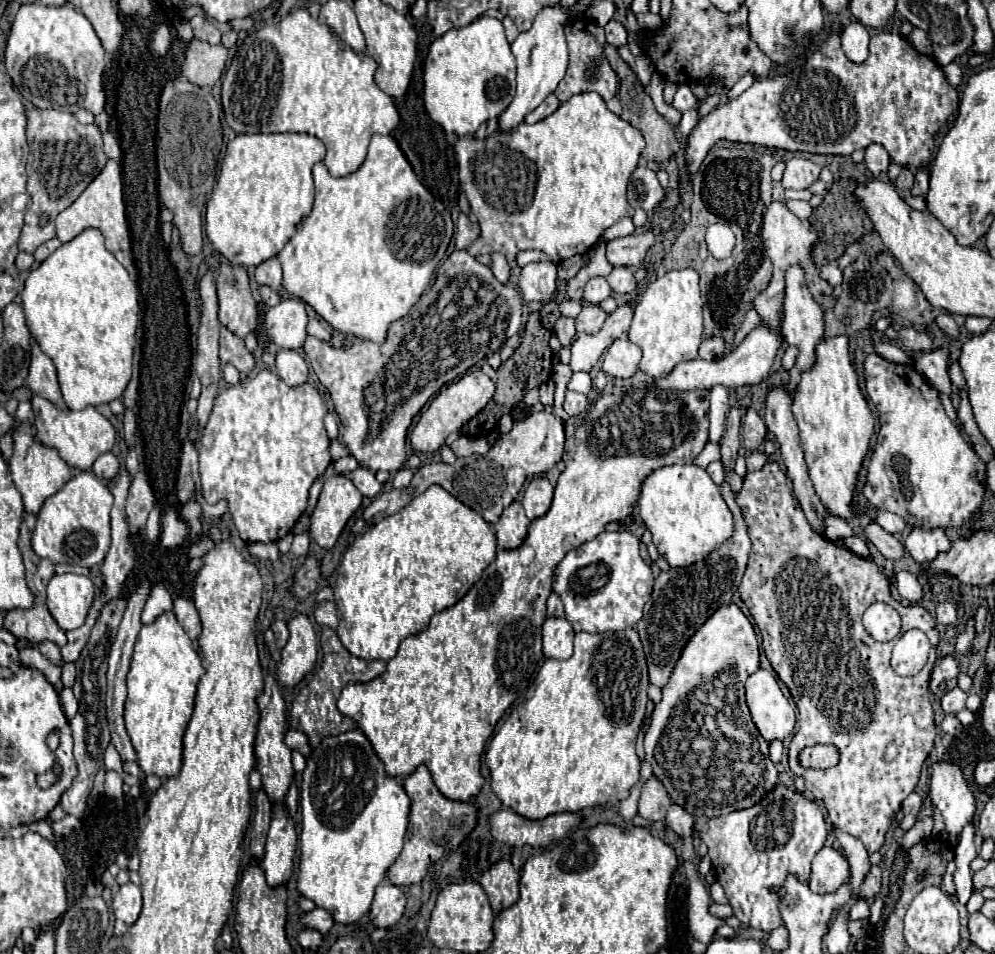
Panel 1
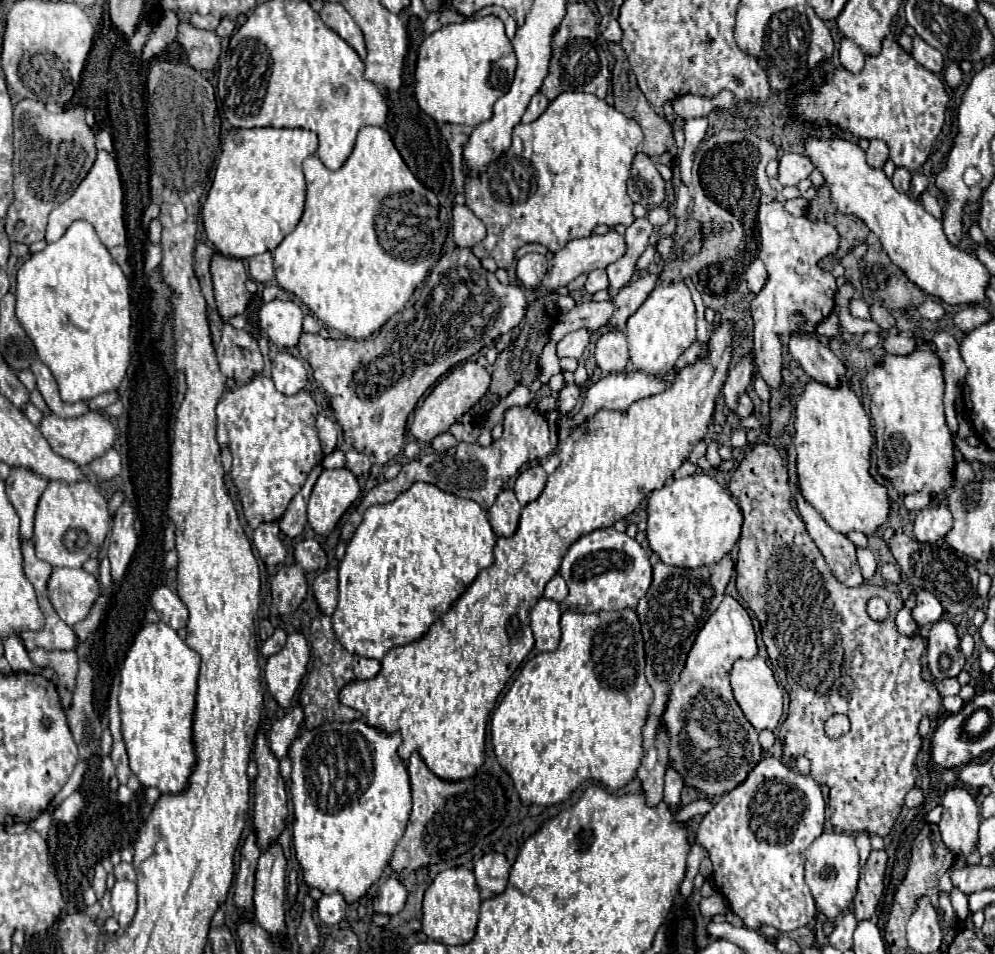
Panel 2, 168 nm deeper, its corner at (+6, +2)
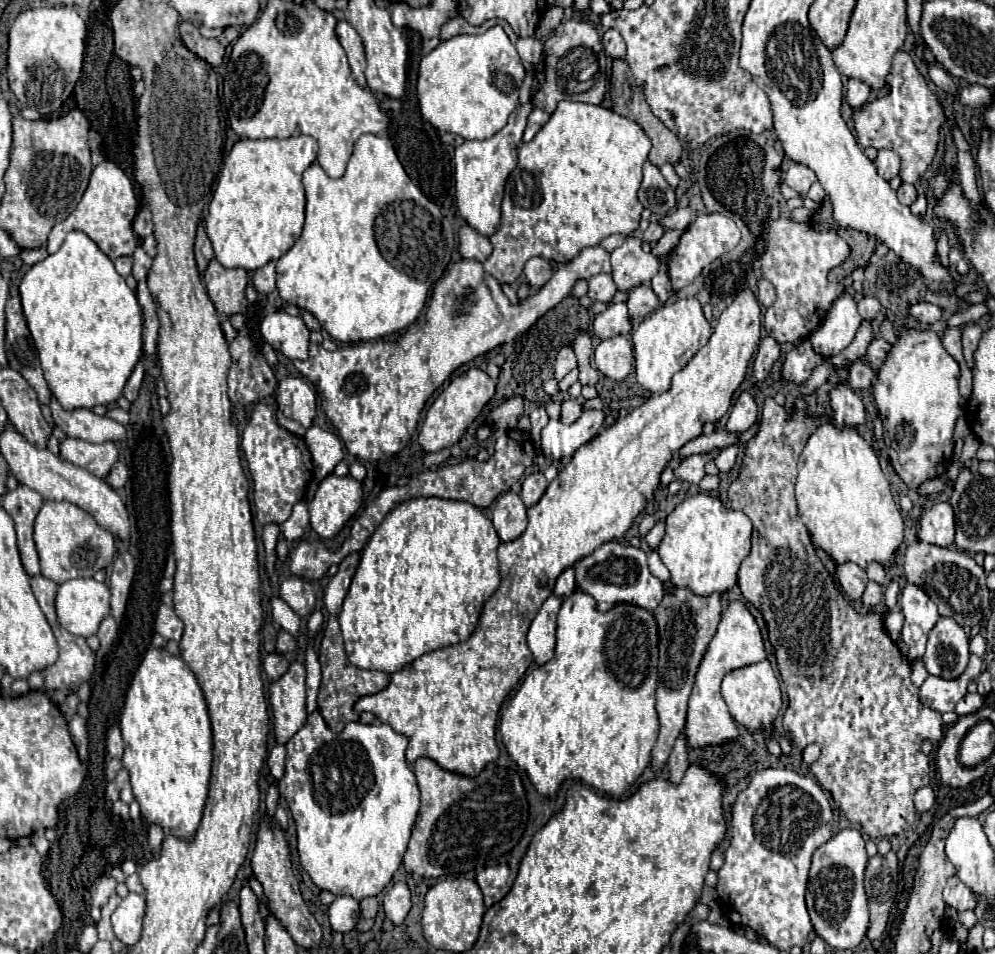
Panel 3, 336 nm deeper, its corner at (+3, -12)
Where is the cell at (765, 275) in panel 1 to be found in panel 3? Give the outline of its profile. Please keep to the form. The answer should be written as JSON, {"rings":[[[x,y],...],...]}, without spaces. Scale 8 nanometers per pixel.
{"rings":[[[764,277],[758,281],[756,299],[758,299],[758,303],[760,303],[762,307],[770,307],[770,305],[774,303],[774,299],[776,299],[776,291],[774,291],[772,283],[770,283],[770,281],[766,281]]]}

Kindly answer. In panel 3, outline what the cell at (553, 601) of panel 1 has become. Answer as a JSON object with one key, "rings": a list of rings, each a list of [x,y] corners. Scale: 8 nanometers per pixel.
{"rings":[[[568,567],[556,581],[556,587],[554,587],[554,595],[560,597],[560,599],[566,599],[574,593],[576,589],[576,583],[574,583],[574,569]]]}

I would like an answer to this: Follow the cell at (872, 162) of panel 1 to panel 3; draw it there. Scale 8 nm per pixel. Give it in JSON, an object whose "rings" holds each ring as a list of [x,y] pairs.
{"rings":[[[880,149],[874,165],[876,165],[876,169],[878,169],[878,175],[884,177],[886,181],[890,181],[892,177],[898,175],[900,159],[898,159],[898,155],[896,155],[894,151],[890,151],[890,149]]]}

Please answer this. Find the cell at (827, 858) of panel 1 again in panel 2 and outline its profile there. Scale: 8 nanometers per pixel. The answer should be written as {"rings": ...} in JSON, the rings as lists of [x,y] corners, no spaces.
{"rings":[[[823,833],[819,835],[805,853],[805,881],[811,889],[817,909],[829,919],[837,919],[843,911],[847,911],[857,893],[859,881],[859,855],[855,847],[855,837],[849,833]]]}

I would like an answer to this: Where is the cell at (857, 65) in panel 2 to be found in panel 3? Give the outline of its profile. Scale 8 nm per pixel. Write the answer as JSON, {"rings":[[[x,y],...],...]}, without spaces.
{"rings":[[[848,79],[848,91],[846,91],[846,101],[858,109],[862,107],[866,101],[868,101],[868,95],[870,95],[870,87],[860,81],[860,79]]]}

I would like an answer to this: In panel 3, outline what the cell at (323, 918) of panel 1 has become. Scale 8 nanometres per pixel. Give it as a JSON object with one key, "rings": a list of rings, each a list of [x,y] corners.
{"rings":[[[348,895],[336,897],[334,903],[328,907],[328,919],[334,931],[348,933],[354,929],[360,915],[360,905],[356,899],[350,899]]]}

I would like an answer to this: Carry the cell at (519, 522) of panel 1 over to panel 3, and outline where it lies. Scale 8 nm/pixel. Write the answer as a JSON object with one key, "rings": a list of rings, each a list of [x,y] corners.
{"rings":[[[504,493],[492,507],[492,523],[498,537],[508,543],[518,539],[526,529],[526,507],[518,493]]]}

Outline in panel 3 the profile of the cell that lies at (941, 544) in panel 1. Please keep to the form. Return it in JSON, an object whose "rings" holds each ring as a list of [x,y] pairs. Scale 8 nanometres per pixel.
{"rings":[[[936,503],[924,513],[918,539],[938,547],[950,547],[954,543],[954,511],[950,503]]]}

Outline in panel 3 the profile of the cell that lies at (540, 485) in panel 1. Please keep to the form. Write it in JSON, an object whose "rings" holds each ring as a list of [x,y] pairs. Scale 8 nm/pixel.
{"rings":[[[530,473],[530,475],[524,479],[522,491],[520,491],[520,497],[522,497],[524,505],[526,505],[526,507],[536,505],[536,503],[540,501],[540,497],[544,495],[546,487],[548,487],[548,481],[546,481],[546,477],[544,477],[542,473]]]}

